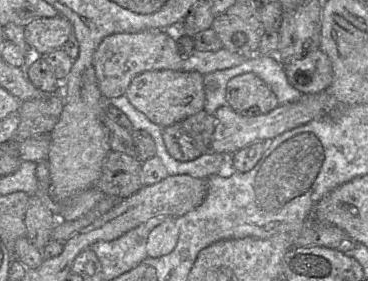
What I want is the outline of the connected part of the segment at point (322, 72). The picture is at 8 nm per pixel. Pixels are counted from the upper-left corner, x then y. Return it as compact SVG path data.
M320 49L307 52L300 58L284 63L288 82L302 94L315 94L328 90L333 69L327 54Z

